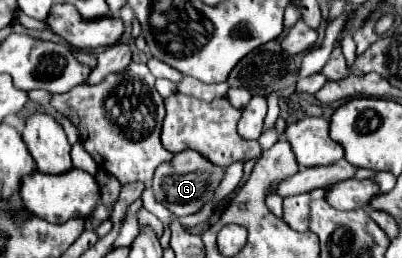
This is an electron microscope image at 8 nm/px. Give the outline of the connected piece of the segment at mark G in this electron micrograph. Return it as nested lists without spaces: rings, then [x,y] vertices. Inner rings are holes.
[[[183,150],[179,154],[173,156],[173,160],[161,164],[155,172],[155,180],[153,180],[153,192],[155,198],[171,210],[171,214],[175,214],[177,218],[181,216],[191,216],[197,214],[201,210],[201,206],[205,206],[205,202],[213,200],[213,194],[217,190],[217,186],[221,184],[221,178],[225,176],[225,168],[221,166],[213,166],[203,154],[199,154],[197,150]]]

